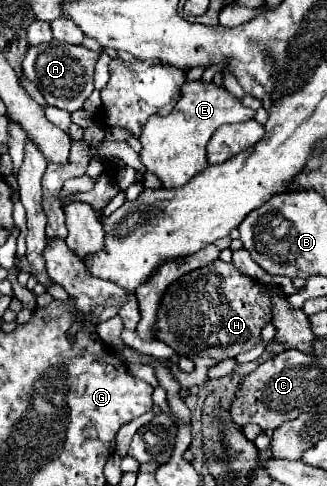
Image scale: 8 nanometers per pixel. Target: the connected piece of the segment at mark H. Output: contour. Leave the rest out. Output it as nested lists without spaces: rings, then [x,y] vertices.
[[[215,260],[205,268],[185,274],[165,290],[157,310],[155,338],[179,354],[191,356],[195,372],[181,380],[185,388],[193,388],[207,380],[207,370],[211,366],[251,350],[259,342],[261,328],[269,320],[271,296],[259,286],[259,282],[241,274],[233,264]]]

